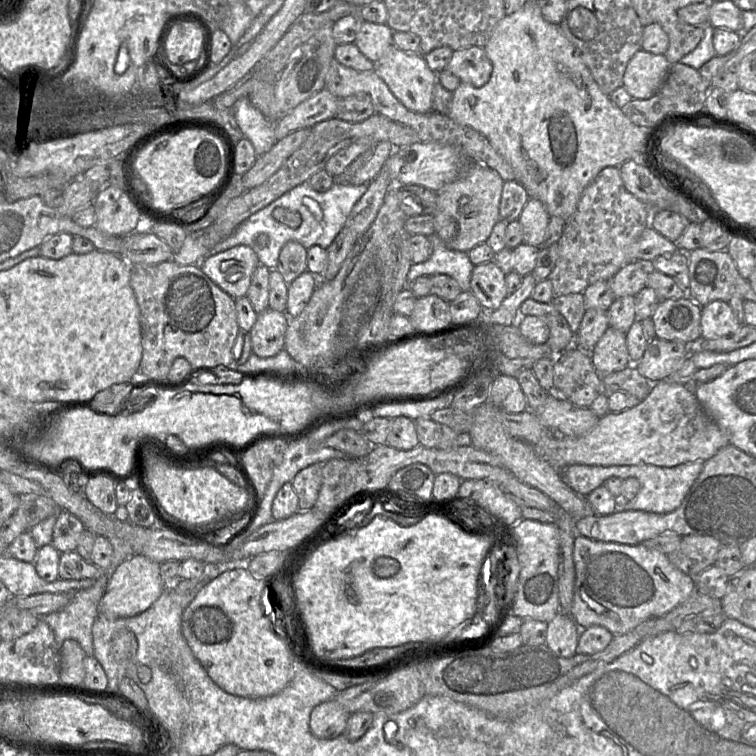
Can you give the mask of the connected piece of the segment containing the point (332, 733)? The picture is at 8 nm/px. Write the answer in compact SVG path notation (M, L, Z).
M334 697L314 707L310 714L310 731L317 738L335 738L345 731L350 715Z

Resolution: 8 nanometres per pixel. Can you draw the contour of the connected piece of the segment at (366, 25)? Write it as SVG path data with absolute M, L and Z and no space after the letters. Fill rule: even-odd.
M361 20L355 44L372 62L377 62L391 46L394 31L385 23Z

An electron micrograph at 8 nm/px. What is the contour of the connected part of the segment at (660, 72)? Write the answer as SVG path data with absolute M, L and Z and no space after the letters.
M640 49L627 64L622 86L633 99L649 99L665 82L670 66L663 54Z

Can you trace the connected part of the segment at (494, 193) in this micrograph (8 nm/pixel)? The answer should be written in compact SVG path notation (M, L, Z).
M472 164L456 180L437 191L434 218L435 234L452 249L468 252L489 238L499 219L499 206L504 180L482 164Z

